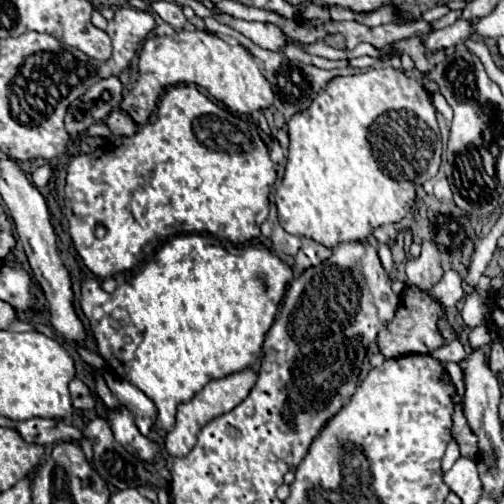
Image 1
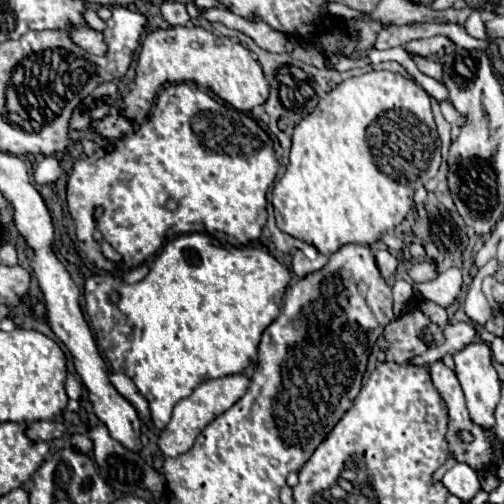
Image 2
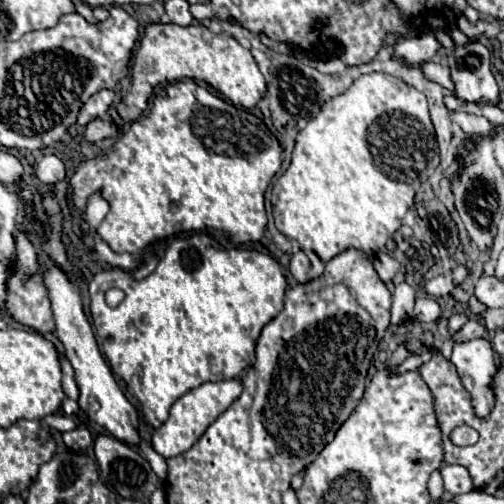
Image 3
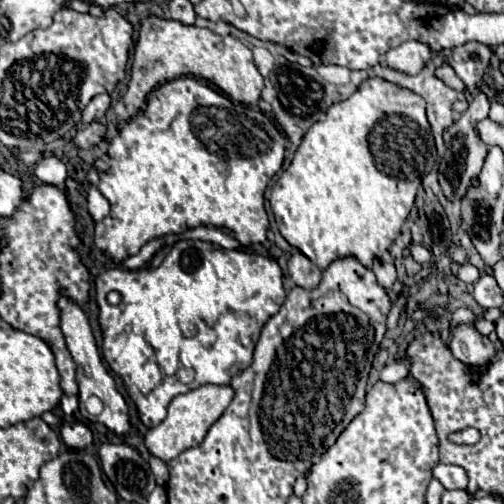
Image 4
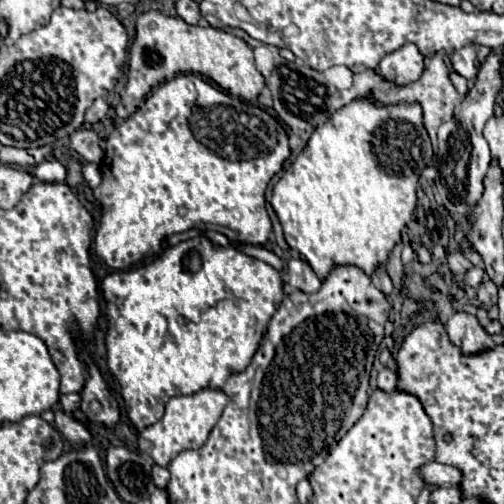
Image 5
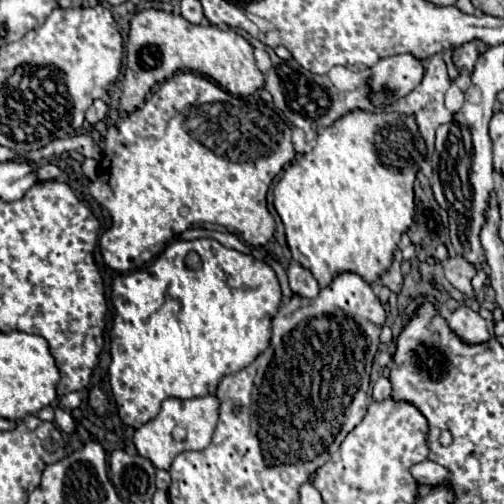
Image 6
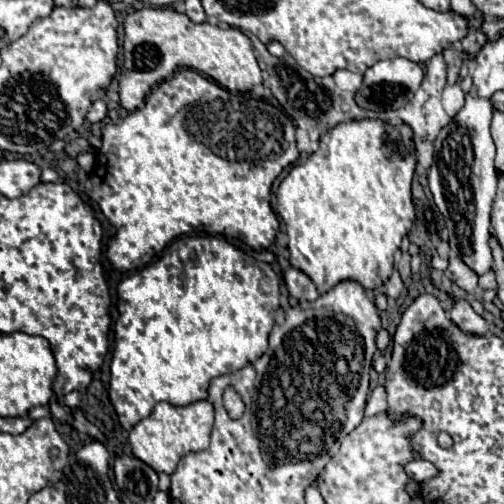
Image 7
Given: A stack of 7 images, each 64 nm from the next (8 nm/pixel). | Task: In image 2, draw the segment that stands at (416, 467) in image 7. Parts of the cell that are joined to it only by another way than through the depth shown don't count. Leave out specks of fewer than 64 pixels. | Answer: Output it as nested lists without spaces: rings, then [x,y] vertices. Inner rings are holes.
[[[454,464],[446,474],[442,484],[446,490],[460,500],[470,500],[480,490],[480,478],[468,464]]]

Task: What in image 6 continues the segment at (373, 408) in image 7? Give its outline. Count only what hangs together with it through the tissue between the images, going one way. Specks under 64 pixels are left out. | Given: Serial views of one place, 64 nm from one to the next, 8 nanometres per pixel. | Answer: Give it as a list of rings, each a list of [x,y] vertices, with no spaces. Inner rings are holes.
[[[382,376],[376,384],[374,384],[374,390],[372,390],[372,400],[386,400],[392,392],[392,386],[388,382],[386,376]]]

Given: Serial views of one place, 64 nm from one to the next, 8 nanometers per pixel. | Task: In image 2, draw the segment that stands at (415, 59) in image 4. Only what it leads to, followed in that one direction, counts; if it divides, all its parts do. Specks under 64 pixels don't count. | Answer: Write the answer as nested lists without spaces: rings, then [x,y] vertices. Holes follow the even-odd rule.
[[[432,36],[432,38],[420,38],[420,40],[410,40],[408,44],[404,44],[404,50],[412,56],[422,56],[422,58],[430,58],[436,52],[440,52],[444,46],[452,44],[448,38],[444,36]]]

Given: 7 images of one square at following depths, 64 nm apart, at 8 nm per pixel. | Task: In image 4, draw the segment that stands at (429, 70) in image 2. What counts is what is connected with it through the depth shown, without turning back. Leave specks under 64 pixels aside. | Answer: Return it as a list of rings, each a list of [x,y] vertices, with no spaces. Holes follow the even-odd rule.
[[[444,64],[442,68],[440,68],[440,72],[436,72],[436,76],[440,76],[450,88],[454,88],[454,90],[458,90],[458,92],[464,92],[464,82],[456,76],[456,72],[448,66],[448,64]]]

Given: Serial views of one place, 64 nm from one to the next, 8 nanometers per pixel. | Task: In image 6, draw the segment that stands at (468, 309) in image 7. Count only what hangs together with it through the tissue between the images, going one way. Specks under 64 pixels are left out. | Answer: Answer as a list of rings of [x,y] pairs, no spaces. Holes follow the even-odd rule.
[[[468,306],[456,308],[456,310],[450,314],[448,324],[450,324],[452,332],[456,332],[464,342],[476,344],[476,342],[490,340],[490,332],[488,332],[486,320],[484,320],[478,312],[470,310]]]

